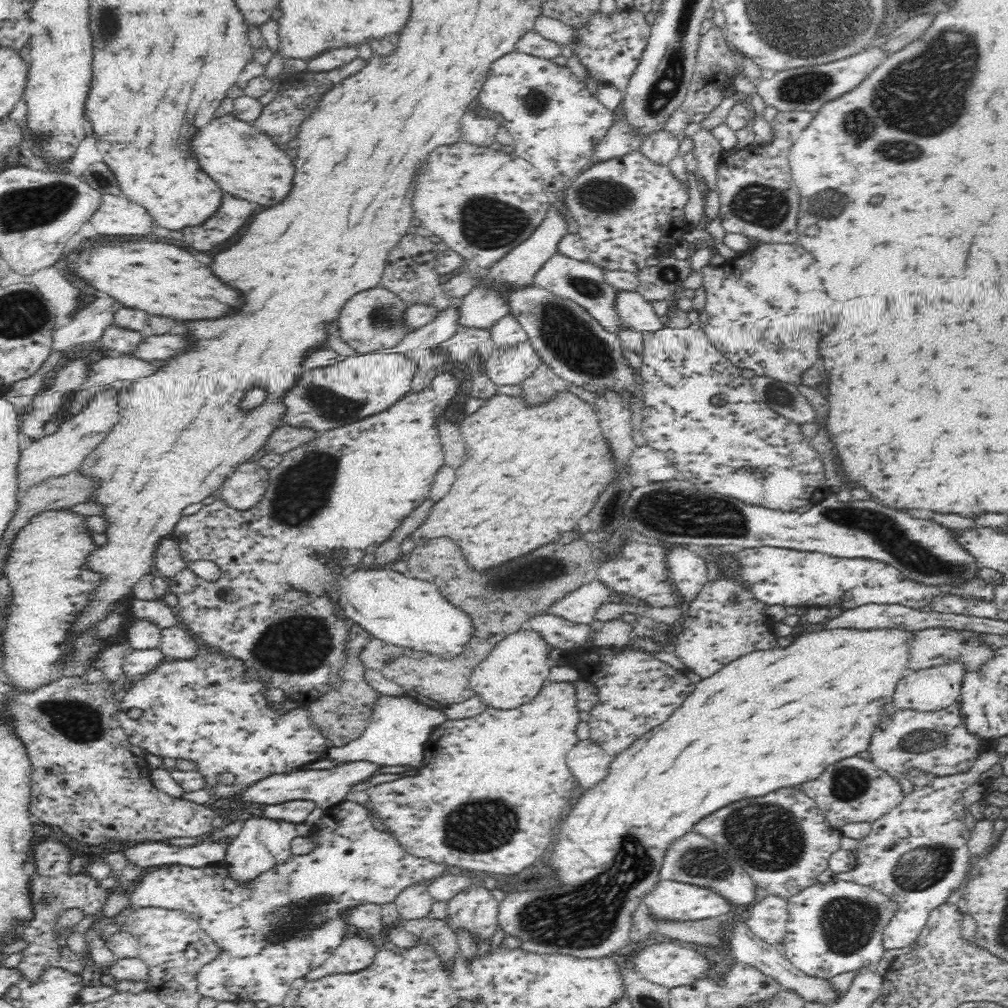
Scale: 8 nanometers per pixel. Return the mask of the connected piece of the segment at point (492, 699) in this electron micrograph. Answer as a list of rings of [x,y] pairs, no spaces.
[[[534,626],[530,629],[520,628],[508,634],[506,638],[502,638],[500,642],[496,642],[486,659],[477,664],[469,679],[470,687],[487,706],[504,710],[518,708],[541,694],[541,689],[548,682],[549,673],[555,666],[549,656],[551,649]]]

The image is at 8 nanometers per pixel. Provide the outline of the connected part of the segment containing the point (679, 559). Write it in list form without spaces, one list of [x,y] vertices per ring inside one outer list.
[[[674,548],[666,562],[670,580],[684,600],[693,601],[708,580],[708,565],[704,557],[688,548]]]

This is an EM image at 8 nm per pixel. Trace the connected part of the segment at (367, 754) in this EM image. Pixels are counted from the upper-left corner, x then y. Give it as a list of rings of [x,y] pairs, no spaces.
[[[380,695],[374,700],[372,712],[366,731],[358,739],[346,745],[329,744],[326,758],[344,763],[367,760],[381,766],[414,766],[418,768],[424,758],[424,742],[432,734],[432,730],[447,722],[446,713],[441,709],[432,709],[412,697]]]

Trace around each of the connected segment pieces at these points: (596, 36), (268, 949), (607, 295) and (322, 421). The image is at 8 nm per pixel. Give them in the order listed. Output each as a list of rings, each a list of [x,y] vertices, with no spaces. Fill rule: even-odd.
[[[635,8],[630,11],[617,11],[609,16],[597,13],[591,16],[588,26],[575,29],[579,43],[570,47],[580,57],[582,64],[588,68],[587,72],[596,80],[610,82],[612,86],[623,92],[640,62],[650,33],[651,26],[644,19],[644,13]]]
[[[342,801],[330,808],[323,809],[323,815],[312,826],[310,839],[314,841],[314,844],[312,844],[312,848],[310,848],[308,854],[292,854],[286,862],[276,864],[270,870],[266,870],[260,876],[252,878],[252,880],[246,880],[246,882],[234,880],[229,876],[228,865],[225,863],[214,863],[210,864],[210,866],[200,866],[200,868],[192,868],[191,866],[182,866],[180,864],[172,865],[168,868],[164,866],[163,869],[159,870],[157,868],[147,876],[140,877],[139,881],[129,890],[130,903],[135,908],[156,907],[187,912],[194,920],[198,921],[202,930],[208,933],[208,937],[218,945],[220,954],[212,962],[208,962],[208,964],[202,966],[198,971],[198,992],[201,996],[210,996],[218,1001],[258,1002],[258,1000],[262,1000],[262,1002],[268,1002],[271,1005],[281,1005],[283,999],[286,998],[286,994],[290,994],[290,986],[294,986],[294,980],[296,978],[306,976],[311,970],[318,968],[320,965],[325,966],[331,963],[333,952],[341,945],[353,928],[347,921],[346,914],[349,910],[361,904],[379,904],[382,906],[383,904],[394,903],[396,897],[405,888],[417,885],[418,883],[428,883],[431,880],[440,878],[449,867],[448,864],[444,864],[443,862],[422,859],[422,874],[412,874],[414,868],[416,868],[416,864],[414,864],[416,857],[410,856],[408,852],[404,852],[404,848],[390,834],[380,832],[378,826],[372,824],[372,822],[376,822],[376,818],[371,814],[369,808],[364,808],[364,804]]]
[[[556,253],[538,270],[533,284],[536,287],[542,287],[556,293],[559,297],[572,300],[583,306],[608,332],[618,334],[618,332],[625,331],[626,329],[634,330],[634,328],[627,326],[615,311],[615,300],[619,290],[605,281],[605,271],[602,267],[588,261],[577,261]]]
[[[391,350],[351,355],[324,368],[304,368],[299,381],[284,395],[287,411],[282,424],[325,432],[378,414],[412,390],[416,370],[411,356]]]

